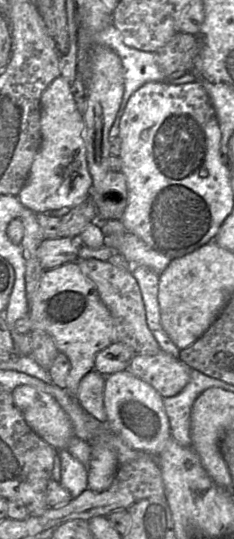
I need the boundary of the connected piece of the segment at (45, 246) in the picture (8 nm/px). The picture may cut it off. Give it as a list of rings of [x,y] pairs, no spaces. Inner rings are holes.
[[[45,238],[38,247],[37,257],[44,270],[55,268],[78,259],[80,238]]]

